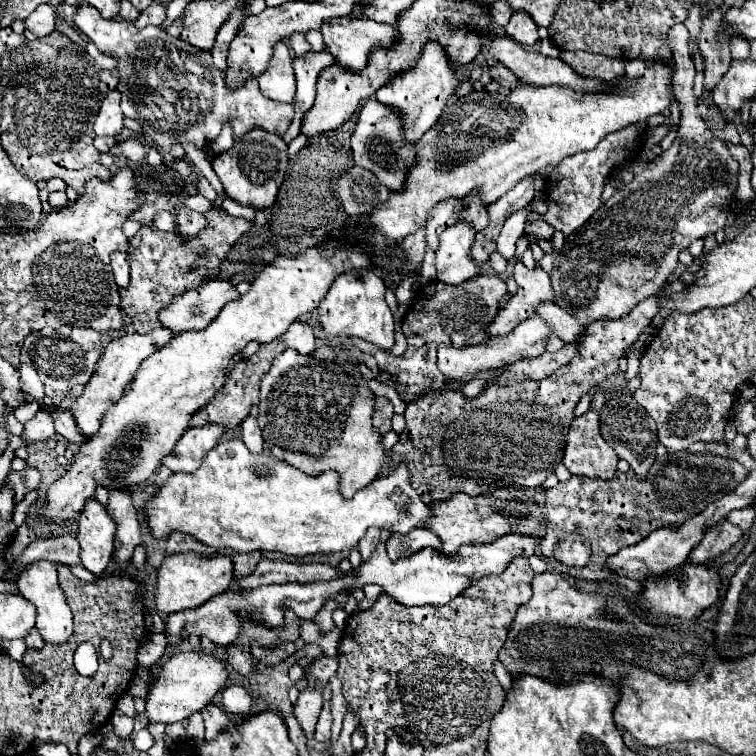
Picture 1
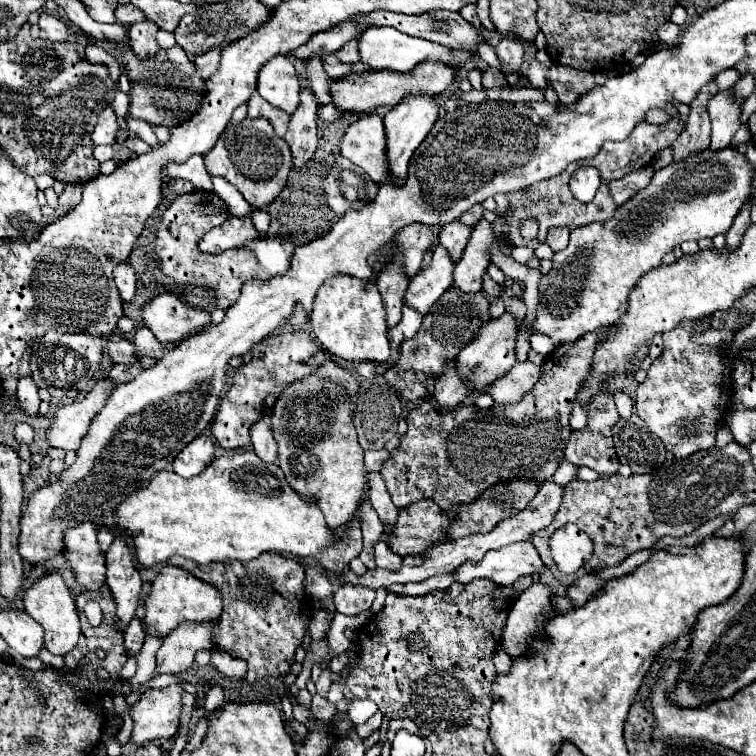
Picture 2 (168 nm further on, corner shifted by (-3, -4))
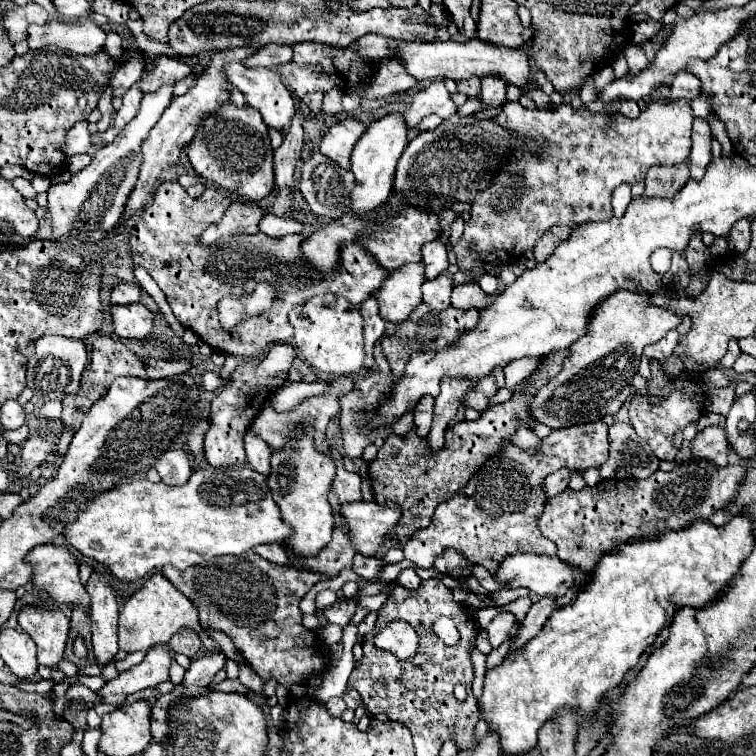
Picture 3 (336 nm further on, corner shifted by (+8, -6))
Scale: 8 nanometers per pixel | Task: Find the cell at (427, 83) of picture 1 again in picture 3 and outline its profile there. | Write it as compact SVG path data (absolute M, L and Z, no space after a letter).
M387 114L381 120L375 120L365 134L359 138L359 142L353 148L351 154L351 172L355 174L355 188L351 190L351 212L355 216L363 216L367 212L373 212L381 204L387 202L387 198L393 192L393 180L395 180L395 166L399 156L403 154L407 146L407 128L401 114Z

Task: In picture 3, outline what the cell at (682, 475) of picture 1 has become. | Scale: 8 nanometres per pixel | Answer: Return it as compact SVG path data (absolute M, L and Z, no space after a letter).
M693 462L691 466L677 466L671 472L657 470L647 480L603 480L593 488L583 488L579 492L565 488L561 494L549 498L545 512L539 520L539 528L545 538L555 542L559 550L559 558L571 566L581 568L583 572L591 572L599 558L619 546L621 542L627 542L631 538L655 538L657 532L663 530L681 530L687 528L697 518L709 518L715 510L725 508L737 494L741 480L745 476L745 462L737 466L713 466L711 462Z

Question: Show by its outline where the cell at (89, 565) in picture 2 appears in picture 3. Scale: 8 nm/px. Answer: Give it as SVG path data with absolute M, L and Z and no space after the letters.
M43 544L43 546L35 546L25 562L29 562L33 566L33 590L35 594L41 598L39 604L41 606L81 606L83 610L89 608L89 594L85 590L85 586L79 582L79 564L75 560L75 556L65 548L65 546L53 546L53 544Z

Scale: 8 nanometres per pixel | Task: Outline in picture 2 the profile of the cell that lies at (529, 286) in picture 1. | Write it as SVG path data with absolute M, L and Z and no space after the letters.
M504 312L500 318L488 320L480 334L460 350L456 362L458 362L458 372L464 378L470 378L474 382L474 390L484 390L488 384L492 384L496 378L504 376L508 368L516 364L516 332L518 332L518 320L510 314Z

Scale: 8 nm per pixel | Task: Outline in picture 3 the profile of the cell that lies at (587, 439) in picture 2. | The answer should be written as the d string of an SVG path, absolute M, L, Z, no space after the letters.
M603 420L585 426L553 430L547 438L539 442L535 452L521 450L515 444L503 446L499 454L491 456L481 466L481 470L471 476L463 490L459 490L453 498L435 508L429 528L417 530L405 542L405 558L419 568L433 568L435 556L443 554L447 548L453 548L463 554L471 564L481 564L491 574L495 574L507 556L519 552L555 556L557 548L545 536L541 536L541 530L537 526L545 508L545 500L529 500L527 480L529 486L537 488L553 470L559 470L563 466L571 466L577 470L587 470L595 464L601 466L607 462L607 454L609 442L607 426Z

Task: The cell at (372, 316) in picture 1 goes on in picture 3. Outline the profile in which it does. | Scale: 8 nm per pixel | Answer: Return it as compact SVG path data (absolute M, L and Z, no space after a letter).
M335 294L313 296L309 302L289 312L289 322L295 328L295 344L299 356L311 368L331 376L349 376L363 368L363 318L359 306L353 306Z

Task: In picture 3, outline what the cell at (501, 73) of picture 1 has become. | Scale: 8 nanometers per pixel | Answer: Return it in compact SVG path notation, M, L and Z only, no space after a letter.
M469 78L469 82L457 82L457 90L463 92L467 98L475 98L481 92L481 80Z

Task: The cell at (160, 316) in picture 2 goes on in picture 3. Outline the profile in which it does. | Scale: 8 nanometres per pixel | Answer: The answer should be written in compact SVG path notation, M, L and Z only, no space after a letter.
M141 302L127 306L111 306L113 334L119 338L143 340L153 328L153 312L149 312Z

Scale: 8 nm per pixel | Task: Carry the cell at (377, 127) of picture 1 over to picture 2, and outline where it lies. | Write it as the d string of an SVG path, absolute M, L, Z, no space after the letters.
M366 114L348 126L340 152L344 158L360 166L374 182L390 180L386 158L386 130L378 114Z

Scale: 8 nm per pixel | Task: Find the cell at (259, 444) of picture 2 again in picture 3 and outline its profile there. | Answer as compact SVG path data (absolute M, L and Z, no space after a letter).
M245 434L245 452L247 452L247 462L249 466L253 466L255 472L267 476L269 474L269 458L271 458L271 450L269 446L265 446L265 442L261 442L261 438L253 438L253 434Z

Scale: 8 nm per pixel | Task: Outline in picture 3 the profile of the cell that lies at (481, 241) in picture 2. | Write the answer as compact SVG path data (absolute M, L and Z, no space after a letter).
M443 272L441 276L423 282L423 286L421 286L423 304L427 304L429 308L433 308L433 310L437 310L437 312L439 312L439 310L445 310L445 308L449 308L451 290L453 290L451 278Z

